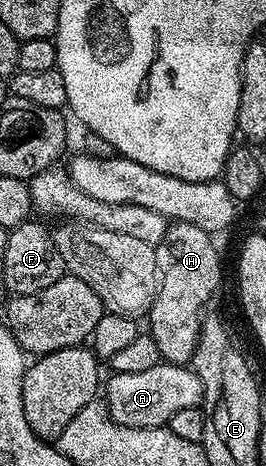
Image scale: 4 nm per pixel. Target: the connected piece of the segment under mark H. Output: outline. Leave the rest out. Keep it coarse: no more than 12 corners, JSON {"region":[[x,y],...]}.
{"region":[[172,222],[146,315],[165,363],[196,354],[220,286],[213,235]]}

